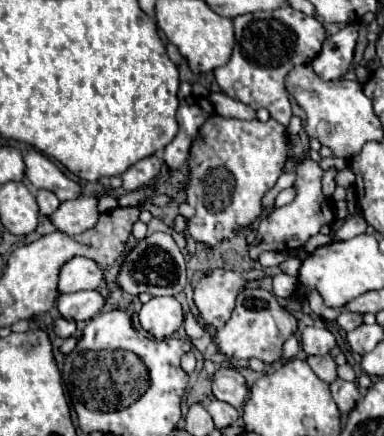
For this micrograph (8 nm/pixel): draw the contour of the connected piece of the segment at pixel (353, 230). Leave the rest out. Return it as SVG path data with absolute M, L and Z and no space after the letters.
M355 215L349 221L345 221L345 225L339 231L335 231L335 239L347 241L347 239L353 239L353 237L365 233L365 231L367 231L367 221L361 215Z

